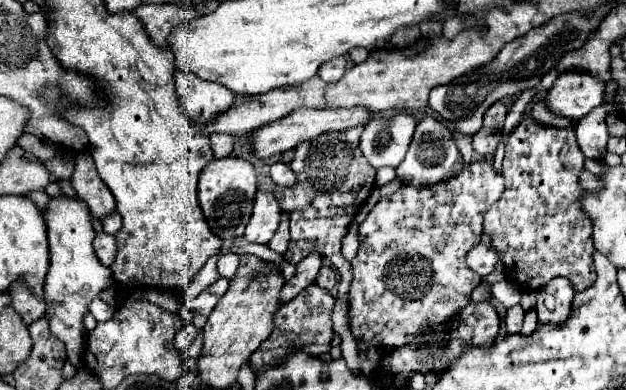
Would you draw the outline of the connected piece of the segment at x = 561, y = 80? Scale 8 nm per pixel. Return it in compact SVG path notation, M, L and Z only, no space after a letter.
M564 72L546 92L544 102L556 116L580 120L604 102L604 84L590 72Z

